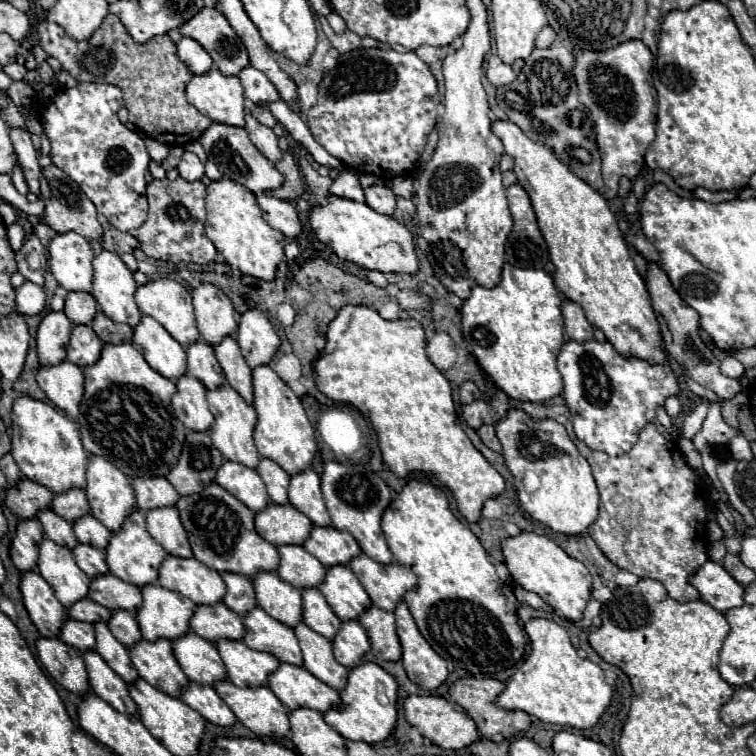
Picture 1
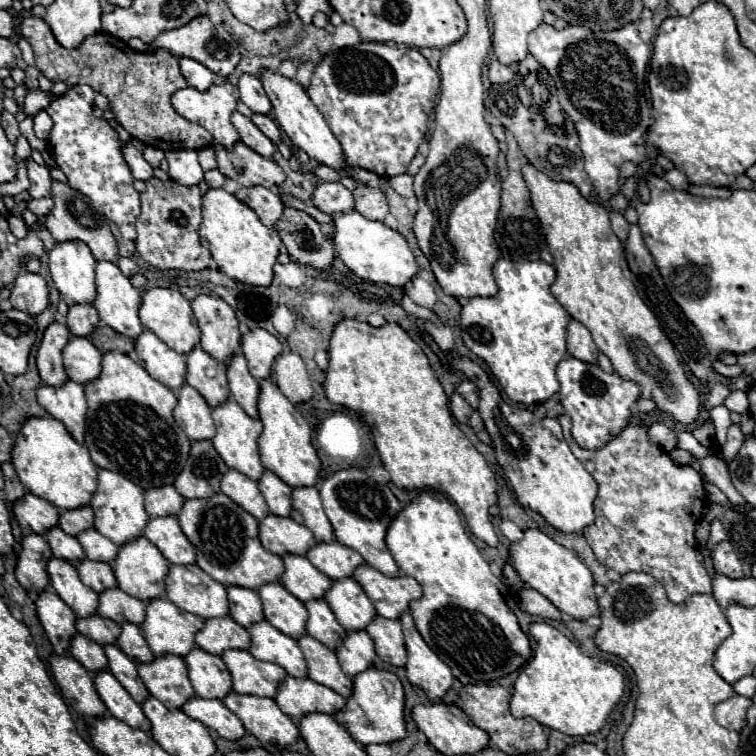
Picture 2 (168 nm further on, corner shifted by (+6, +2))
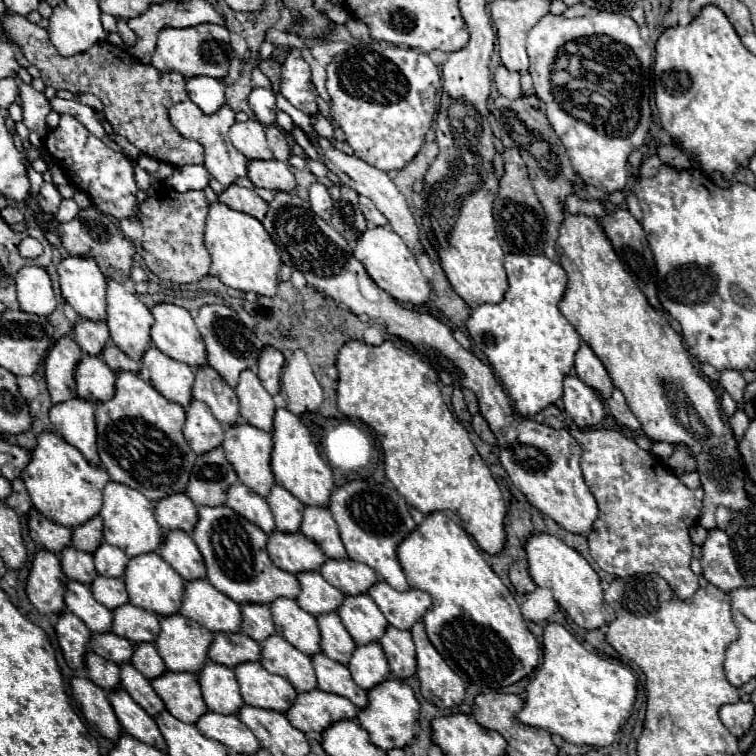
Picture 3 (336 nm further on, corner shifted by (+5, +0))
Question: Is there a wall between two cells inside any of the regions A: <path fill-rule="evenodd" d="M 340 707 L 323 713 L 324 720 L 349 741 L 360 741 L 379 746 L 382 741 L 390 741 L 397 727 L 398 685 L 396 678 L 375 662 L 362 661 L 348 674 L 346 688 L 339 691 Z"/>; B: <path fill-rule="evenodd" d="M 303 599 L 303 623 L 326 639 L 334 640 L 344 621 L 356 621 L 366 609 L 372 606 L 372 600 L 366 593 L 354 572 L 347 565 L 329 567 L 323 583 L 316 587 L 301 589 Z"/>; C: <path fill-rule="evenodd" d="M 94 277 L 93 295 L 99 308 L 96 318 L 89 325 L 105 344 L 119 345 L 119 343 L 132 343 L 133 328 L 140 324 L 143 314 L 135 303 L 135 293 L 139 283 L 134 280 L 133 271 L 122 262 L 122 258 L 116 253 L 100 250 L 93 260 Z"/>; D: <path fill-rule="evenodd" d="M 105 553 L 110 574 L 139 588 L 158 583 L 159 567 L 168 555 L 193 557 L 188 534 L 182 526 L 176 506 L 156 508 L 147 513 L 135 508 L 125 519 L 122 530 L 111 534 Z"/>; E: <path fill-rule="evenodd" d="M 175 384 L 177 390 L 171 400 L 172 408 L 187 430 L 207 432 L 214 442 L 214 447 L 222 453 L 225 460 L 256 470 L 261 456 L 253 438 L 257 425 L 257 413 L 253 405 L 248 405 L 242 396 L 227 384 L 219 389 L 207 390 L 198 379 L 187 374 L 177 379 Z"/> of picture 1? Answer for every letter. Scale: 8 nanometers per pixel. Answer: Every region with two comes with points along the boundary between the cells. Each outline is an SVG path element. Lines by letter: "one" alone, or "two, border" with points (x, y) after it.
A: one
B: two, border (317, 587), (331, 610), (343, 621)
C: two, border (99, 312), (101, 311), (115, 322), (122, 322), (133, 327)
D: two, border (145, 513), (145, 529), (168, 554)
E: two, border (207, 390), (205, 398), (213, 417), (213, 423), (207, 432)

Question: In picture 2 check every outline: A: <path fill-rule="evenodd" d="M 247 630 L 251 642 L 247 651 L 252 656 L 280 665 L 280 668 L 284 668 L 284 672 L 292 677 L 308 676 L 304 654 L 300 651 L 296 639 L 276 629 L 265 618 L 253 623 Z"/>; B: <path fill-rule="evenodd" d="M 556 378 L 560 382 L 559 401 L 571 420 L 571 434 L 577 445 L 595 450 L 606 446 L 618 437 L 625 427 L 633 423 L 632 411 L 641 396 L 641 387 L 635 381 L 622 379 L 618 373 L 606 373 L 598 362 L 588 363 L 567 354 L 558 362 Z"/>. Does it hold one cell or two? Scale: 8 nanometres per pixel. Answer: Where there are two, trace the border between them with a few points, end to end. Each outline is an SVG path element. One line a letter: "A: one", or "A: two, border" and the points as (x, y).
A: one
B: one

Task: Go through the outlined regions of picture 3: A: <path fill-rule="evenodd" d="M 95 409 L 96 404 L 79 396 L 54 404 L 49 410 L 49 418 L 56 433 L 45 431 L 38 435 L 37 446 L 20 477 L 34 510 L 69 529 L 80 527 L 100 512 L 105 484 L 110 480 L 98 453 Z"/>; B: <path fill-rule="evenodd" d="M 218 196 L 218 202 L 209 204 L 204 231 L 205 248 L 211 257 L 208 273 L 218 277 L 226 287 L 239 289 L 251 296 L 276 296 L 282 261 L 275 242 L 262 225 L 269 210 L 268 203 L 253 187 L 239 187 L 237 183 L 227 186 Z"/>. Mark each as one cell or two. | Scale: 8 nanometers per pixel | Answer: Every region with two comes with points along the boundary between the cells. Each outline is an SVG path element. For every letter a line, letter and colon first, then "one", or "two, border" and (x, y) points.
A: two, border (55, 433), (74, 446), (90, 462), (100, 465)
B: two, border (218, 202), (223, 202), (234, 210), (246, 212), (261, 221)

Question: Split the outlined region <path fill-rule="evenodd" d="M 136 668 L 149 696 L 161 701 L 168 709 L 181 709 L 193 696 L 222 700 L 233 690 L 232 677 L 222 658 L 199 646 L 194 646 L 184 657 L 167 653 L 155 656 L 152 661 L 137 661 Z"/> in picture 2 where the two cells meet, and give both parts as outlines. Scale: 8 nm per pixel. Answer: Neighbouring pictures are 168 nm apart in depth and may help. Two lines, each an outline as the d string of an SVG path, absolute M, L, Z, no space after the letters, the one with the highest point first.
M194 646L183 657L195 696L224 699L232 691L232 677L219 655Z
M170 653L157 655L152 661L137 661L136 668L149 696L168 709L181 709L195 696L183 657Z

